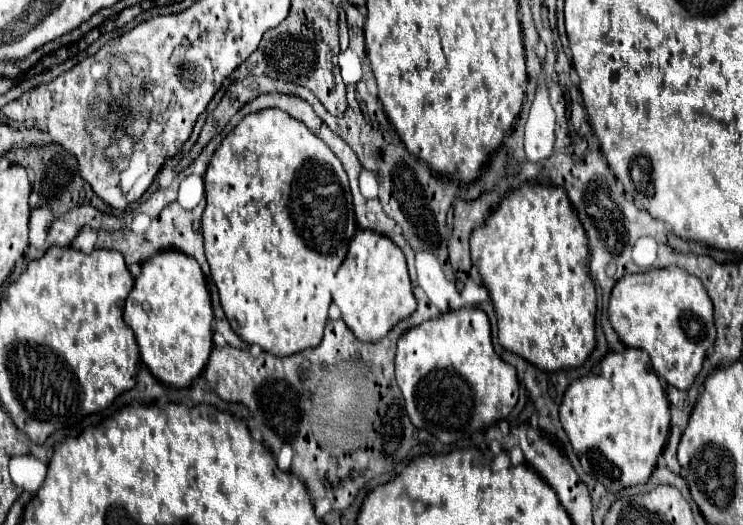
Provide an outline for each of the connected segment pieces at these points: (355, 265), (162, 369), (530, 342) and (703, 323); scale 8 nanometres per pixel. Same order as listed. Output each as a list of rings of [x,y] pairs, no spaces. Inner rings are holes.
[[[356,231],[342,267],[328,285],[332,303],[340,307],[344,323],[354,337],[364,343],[380,341],[396,323],[416,311],[416,299],[402,249],[376,231]]]
[[[160,251],[142,265],[126,299],[124,321],[134,331],[150,373],[174,387],[190,387],[212,353],[212,303],[200,265],[182,251]]]
[[[524,183],[520,189],[510,191],[504,201],[500,203],[500,207],[488,217],[488,223],[484,227],[478,227],[472,237],[470,237],[470,251],[472,251],[472,263],[478,267],[484,285],[490,291],[490,299],[494,303],[496,315],[498,315],[498,341],[504,349],[524,357],[526,361],[530,361],[532,365],[536,365],[542,371],[560,371],[560,369],[572,369],[572,367],[580,367],[588,355],[594,351],[596,347],[596,287],[594,281],[588,273],[588,257],[590,257],[590,247],[588,247],[588,239],[586,239],[586,231],[582,227],[582,223],[576,219],[576,213],[572,211],[572,205],[568,203],[568,197],[564,197],[564,191],[560,191],[558,187],[540,187],[540,185],[528,185]]]
[[[680,267],[650,269],[646,273],[622,277],[612,289],[608,315],[610,315],[610,323],[612,323],[614,331],[618,333],[620,341],[628,347],[644,349],[650,355],[650,361],[652,361],[656,375],[662,381],[666,381],[668,385],[674,385],[676,389],[682,389],[682,391],[686,391],[694,383],[696,375],[702,369],[702,363],[704,363],[708,351],[714,347],[714,341],[716,341],[712,299],[708,297],[700,279],[686,273]]]

